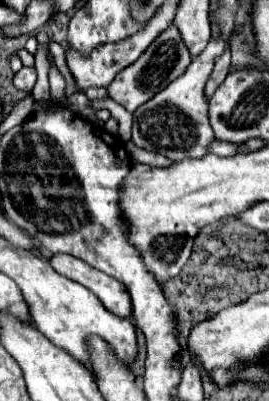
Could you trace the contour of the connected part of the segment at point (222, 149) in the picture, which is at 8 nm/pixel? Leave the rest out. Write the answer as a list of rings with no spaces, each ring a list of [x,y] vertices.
[[[215,142],[215,144],[211,144],[211,152],[213,154],[219,154],[219,156],[233,156],[233,154],[237,154],[239,152],[239,148],[241,148],[243,144],[231,144],[231,142]]]

